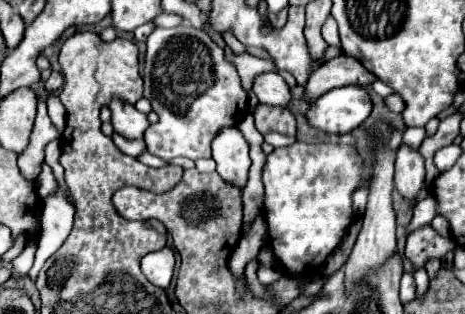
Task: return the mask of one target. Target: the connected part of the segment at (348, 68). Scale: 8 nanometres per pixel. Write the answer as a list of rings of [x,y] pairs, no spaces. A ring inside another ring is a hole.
[[[341,54],[333,60],[323,62],[317,70],[313,70],[311,78],[305,84],[303,98],[311,104],[333,88],[367,86],[373,80],[375,80],[375,76],[371,76],[371,72],[367,72],[359,60]]]

